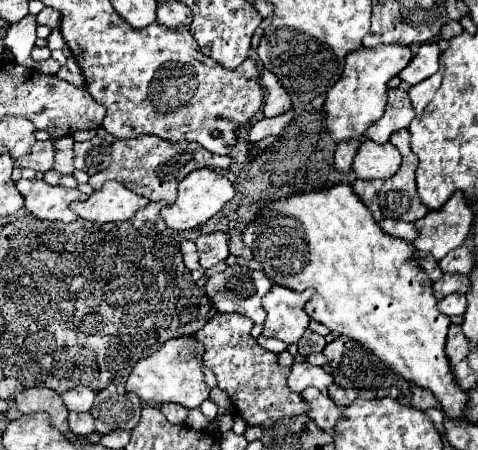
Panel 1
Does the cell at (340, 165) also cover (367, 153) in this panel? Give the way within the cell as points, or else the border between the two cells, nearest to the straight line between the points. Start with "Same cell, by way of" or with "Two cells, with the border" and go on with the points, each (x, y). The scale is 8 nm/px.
Two cells, with the border (352, 172), (355, 153), (357, 152), (357, 149), (360, 147), (360, 144), (362, 143), (363, 139)

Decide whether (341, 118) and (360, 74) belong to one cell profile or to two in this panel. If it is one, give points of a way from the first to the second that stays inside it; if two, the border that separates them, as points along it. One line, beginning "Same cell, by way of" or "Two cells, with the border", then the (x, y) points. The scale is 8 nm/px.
Same cell, by way of (359, 102)

